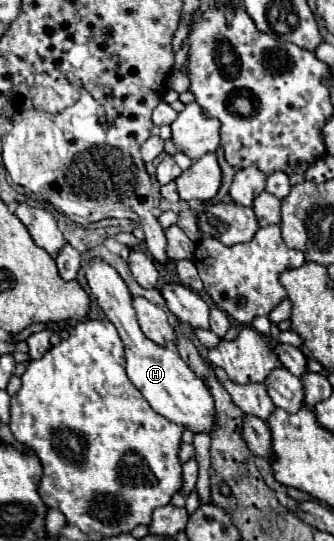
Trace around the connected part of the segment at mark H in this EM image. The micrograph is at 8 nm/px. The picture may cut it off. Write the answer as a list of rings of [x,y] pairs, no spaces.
[[[91,258],[85,266],[85,278],[89,284],[91,294],[97,298],[99,306],[103,308],[105,316],[113,322],[117,328],[123,344],[125,344],[125,356],[127,356],[127,376],[129,380],[137,386],[137,390],[145,396],[145,400],[151,404],[151,408],[165,416],[171,422],[183,424],[185,428],[191,428],[193,432],[209,432],[213,426],[213,416],[215,416],[215,406],[209,390],[205,384],[189,370],[189,366],[181,360],[177,352],[171,352],[149,338],[141,332],[135,310],[131,306],[131,292],[119,272],[103,262],[101,258]]]

